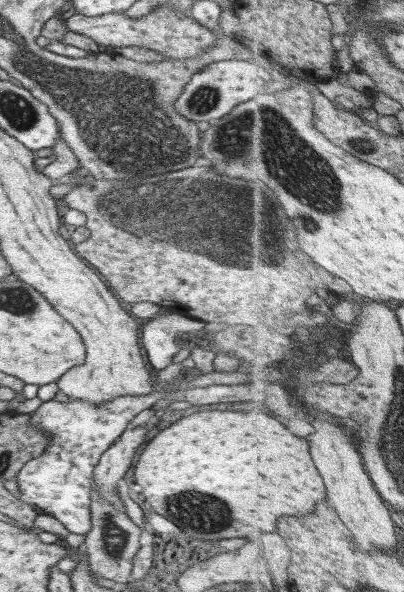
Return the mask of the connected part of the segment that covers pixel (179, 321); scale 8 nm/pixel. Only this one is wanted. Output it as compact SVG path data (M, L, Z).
M156 313L143 322L140 328L140 344L146 360L156 370L171 364L174 353L186 346L190 340L204 336L206 324L199 319L177 313Z

